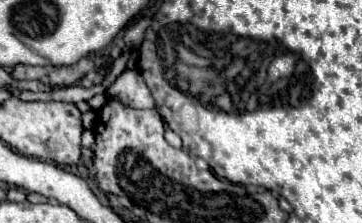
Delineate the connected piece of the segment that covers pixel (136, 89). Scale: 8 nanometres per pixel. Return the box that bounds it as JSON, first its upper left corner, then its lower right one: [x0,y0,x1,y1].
[105,69,155,109]

